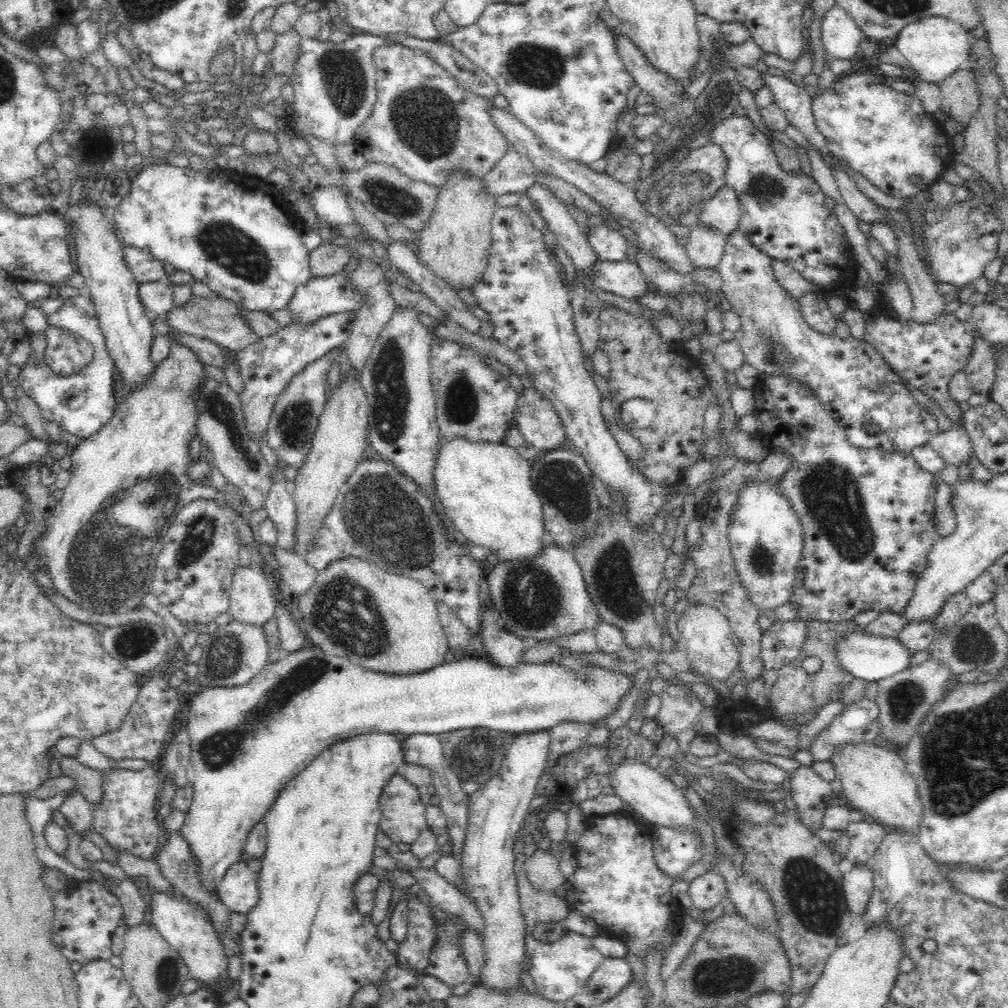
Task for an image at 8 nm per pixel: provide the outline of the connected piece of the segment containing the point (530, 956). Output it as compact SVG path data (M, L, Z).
M568 932L566 936L553 943L543 943L534 938L534 935L526 934L525 956L528 974L534 980L536 994L557 1003L566 1002L576 996L605 958L594 948L590 937L576 932Z

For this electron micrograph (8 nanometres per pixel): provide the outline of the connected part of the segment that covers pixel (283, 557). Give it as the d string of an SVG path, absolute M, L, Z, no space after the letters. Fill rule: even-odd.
M271 546L270 551L278 563L278 572L284 587L291 589L294 596L304 594L316 581L317 570L310 567L302 557L296 555L292 550L277 546Z

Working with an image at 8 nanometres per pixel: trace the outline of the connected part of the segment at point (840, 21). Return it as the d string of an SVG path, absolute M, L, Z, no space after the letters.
M837 3L823 14L820 28L825 52L830 59L848 60L860 51L858 44L864 39L862 31Z

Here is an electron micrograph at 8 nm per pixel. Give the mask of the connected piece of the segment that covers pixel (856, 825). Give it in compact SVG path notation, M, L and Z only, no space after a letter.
M872 821L849 822L845 830L850 839L847 860L856 865L866 865L867 861L876 853L887 834L887 829Z

